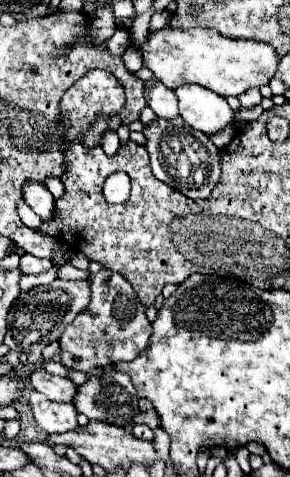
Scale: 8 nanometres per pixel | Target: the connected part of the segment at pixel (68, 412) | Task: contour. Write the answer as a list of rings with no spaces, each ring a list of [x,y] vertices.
[[[31,392],[29,402],[37,424],[49,434],[65,434],[79,428],[77,410],[73,406],[61,406],[57,402],[49,402],[39,392]]]

